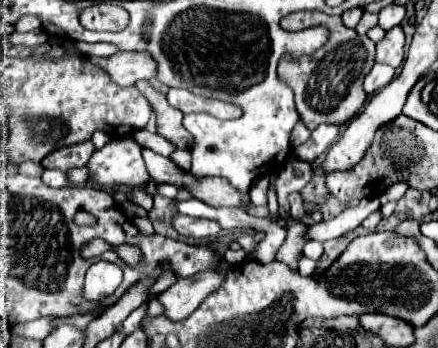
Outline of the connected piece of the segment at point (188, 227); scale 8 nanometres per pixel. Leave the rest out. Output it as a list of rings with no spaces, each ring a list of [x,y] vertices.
[[[175,216],[173,222],[175,230],[181,236],[191,236],[191,238],[207,238],[207,236],[219,236],[221,226],[215,220],[205,220],[205,218],[191,218],[191,216]]]

